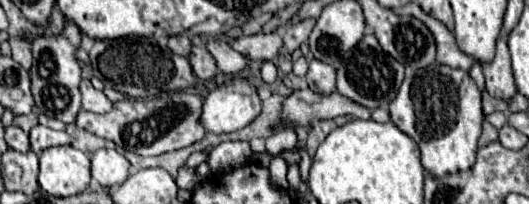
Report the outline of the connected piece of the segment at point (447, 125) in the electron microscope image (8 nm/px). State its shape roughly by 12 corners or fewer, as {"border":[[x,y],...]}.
{"border":[[466,70],[408,72],[390,118],[436,178],[472,168],[484,114]]}

